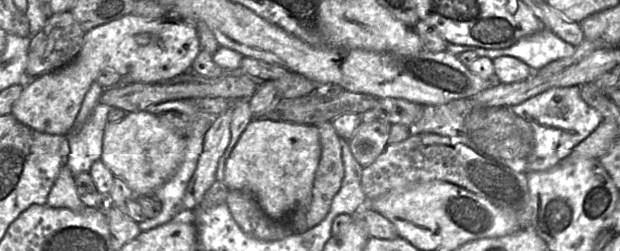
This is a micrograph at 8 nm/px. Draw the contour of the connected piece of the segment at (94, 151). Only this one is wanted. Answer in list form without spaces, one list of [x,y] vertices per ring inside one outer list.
[[[99,103],[81,127],[66,135],[70,147],[66,165],[74,177],[82,172],[89,172],[92,164],[101,159],[104,131],[108,122],[107,114],[112,109]]]

